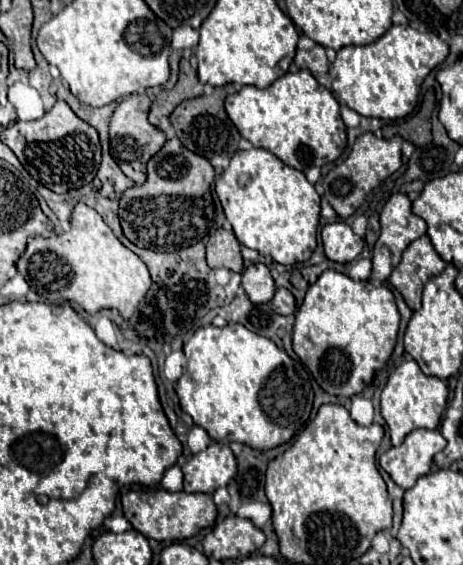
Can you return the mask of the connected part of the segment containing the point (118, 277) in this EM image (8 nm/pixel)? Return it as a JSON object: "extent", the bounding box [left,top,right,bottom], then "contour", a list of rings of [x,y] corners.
{"extent":[17,202,151,320],"contour":[[[81,202],[73,208],[71,230],[51,238],[31,238],[25,254],[17,260],[17,270],[31,290],[47,302],[69,300],[89,314],[103,308],[115,308],[125,320],[131,318],[151,286],[145,262],[115,238],[111,228],[93,208]]]}

